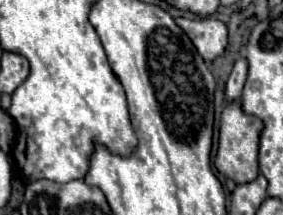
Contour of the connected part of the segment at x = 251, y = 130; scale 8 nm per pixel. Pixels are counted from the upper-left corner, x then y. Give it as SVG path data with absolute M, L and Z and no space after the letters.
M225 106L221 114L221 128L219 128L219 150L215 156L215 166L221 174L235 180L235 184L247 184L257 178L259 164L257 164L257 150L259 150L259 134L263 130L263 122L255 116L243 114L241 106Z

